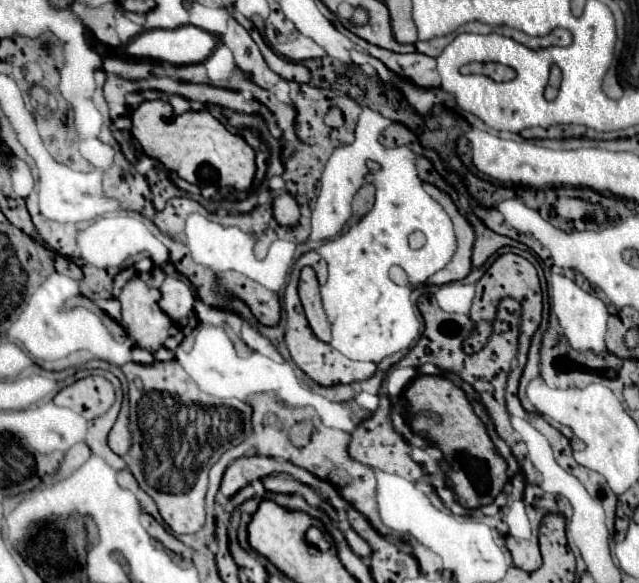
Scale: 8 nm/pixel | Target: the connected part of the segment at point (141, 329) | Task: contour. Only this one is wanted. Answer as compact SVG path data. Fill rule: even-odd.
M138 277L130 279L124 285L122 295L118 297L122 305L126 333L130 335L138 349L150 353L164 345L172 325L170 317L160 311L158 299L160 299L158 289L146 287L146 283L140 281Z

